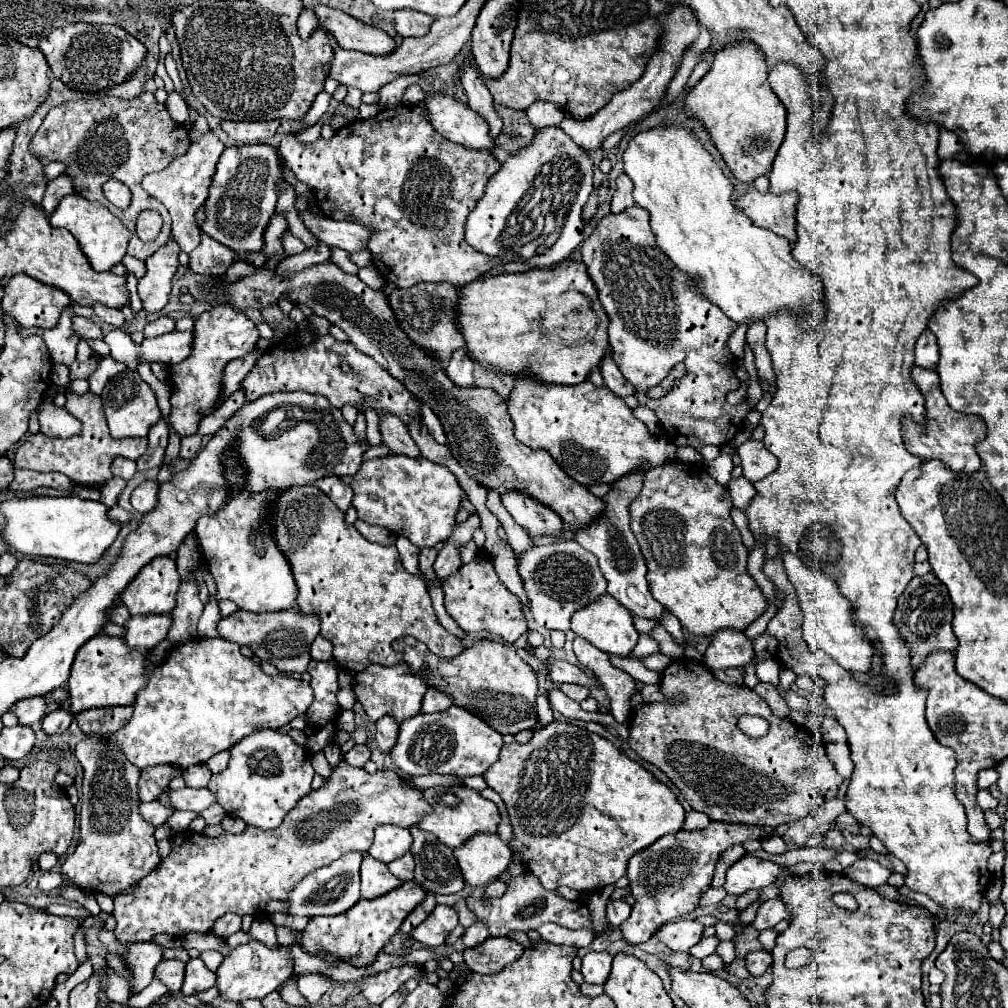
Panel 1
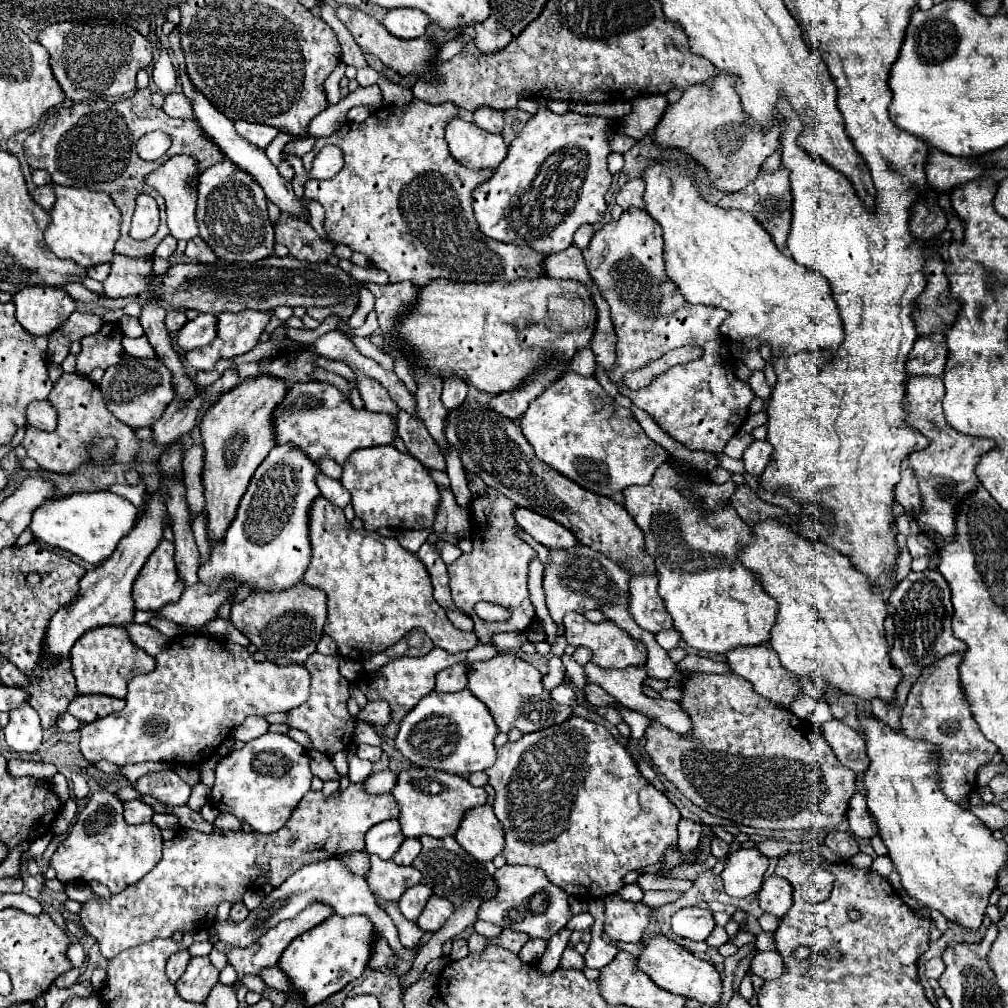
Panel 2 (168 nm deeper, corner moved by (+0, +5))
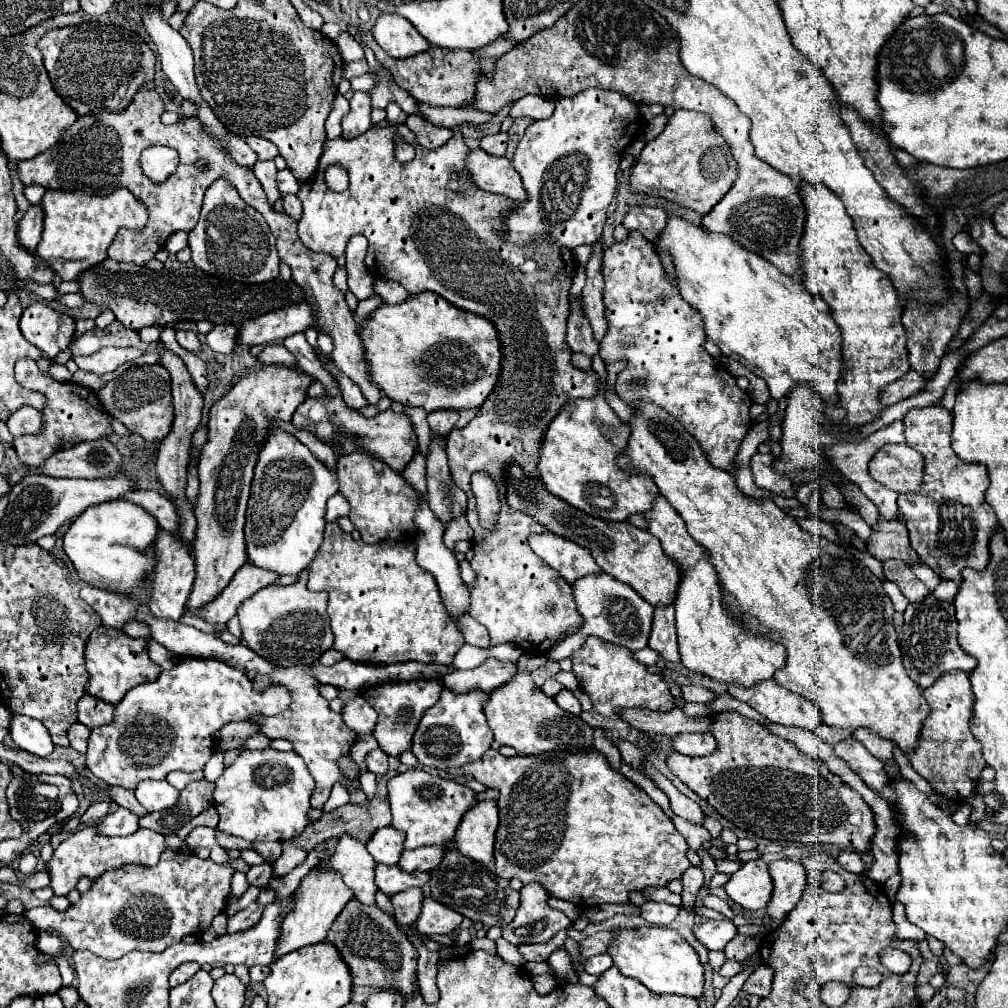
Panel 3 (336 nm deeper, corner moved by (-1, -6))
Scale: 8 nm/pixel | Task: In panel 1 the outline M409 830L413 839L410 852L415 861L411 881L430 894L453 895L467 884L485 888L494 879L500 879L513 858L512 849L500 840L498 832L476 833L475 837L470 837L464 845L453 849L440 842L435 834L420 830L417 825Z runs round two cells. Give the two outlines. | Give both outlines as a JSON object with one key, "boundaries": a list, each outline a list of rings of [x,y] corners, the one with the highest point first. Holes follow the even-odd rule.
{"boundaries":[[[[417,825],[409,830],[413,839],[410,852],[415,861],[411,881],[430,894],[444,896],[460,892],[467,884],[453,854],[453,848],[445,846],[435,834],[420,830]]],[[[498,832],[476,833],[464,845],[453,849],[465,884],[485,888],[507,870],[513,853],[500,839]]]]}

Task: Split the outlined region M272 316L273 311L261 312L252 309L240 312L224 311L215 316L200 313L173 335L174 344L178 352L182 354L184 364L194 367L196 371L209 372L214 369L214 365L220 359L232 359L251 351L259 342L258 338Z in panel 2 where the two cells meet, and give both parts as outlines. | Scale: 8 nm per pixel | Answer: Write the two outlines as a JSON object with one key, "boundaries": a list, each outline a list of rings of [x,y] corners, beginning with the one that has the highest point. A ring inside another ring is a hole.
{"boundaries":[[[[245,309],[245,311],[231,312],[224,311],[215,315],[216,317],[216,337],[214,341],[211,341],[205,347],[198,349],[191,349],[182,353],[183,362],[190,367],[194,367],[196,371],[212,371],[214,365],[220,359],[232,359],[232,357],[238,357],[244,355],[246,352],[251,351],[255,345],[259,342],[258,338],[264,328],[267,327],[268,321],[273,316],[273,311],[261,312],[254,311],[252,309]]],[[[200,313],[195,319],[189,320],[182,326],[178,333],[173,335],[174,344],[179,353],[191,351],[191,349],[198,349],[205,347],[216,337],[216,317],[208,313]]]]}

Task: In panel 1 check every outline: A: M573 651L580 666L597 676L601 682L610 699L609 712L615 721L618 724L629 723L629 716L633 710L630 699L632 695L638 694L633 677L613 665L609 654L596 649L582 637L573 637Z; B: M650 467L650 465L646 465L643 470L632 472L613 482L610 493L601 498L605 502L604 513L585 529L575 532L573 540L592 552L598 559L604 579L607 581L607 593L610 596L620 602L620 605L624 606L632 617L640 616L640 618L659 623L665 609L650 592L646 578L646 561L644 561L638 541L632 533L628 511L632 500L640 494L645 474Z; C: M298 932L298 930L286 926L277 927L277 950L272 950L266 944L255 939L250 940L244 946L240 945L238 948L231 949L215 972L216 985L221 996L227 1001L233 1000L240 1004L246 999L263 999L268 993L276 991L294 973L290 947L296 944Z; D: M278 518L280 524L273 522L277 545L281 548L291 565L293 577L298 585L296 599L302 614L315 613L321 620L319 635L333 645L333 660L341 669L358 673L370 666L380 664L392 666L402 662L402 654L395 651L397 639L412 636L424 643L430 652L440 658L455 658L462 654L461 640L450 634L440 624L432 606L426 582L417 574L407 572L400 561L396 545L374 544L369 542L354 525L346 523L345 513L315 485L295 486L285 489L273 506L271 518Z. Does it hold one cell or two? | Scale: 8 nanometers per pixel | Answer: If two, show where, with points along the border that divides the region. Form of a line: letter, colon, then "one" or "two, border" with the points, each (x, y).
A: one
B: one
C: one
D: one

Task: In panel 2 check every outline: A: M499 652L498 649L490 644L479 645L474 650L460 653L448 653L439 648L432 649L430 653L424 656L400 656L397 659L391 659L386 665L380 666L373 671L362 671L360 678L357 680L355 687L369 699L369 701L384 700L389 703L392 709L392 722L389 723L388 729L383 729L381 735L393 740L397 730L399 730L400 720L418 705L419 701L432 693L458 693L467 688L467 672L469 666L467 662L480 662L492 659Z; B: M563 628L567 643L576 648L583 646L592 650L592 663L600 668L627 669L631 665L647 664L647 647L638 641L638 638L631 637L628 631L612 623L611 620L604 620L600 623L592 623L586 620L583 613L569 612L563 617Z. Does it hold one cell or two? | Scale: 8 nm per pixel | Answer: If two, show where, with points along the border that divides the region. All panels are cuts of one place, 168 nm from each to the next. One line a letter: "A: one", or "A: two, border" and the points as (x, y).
A: two, border (466, 662), (454, 663), (440, 670), (434, 678), (434, 690)
B: one

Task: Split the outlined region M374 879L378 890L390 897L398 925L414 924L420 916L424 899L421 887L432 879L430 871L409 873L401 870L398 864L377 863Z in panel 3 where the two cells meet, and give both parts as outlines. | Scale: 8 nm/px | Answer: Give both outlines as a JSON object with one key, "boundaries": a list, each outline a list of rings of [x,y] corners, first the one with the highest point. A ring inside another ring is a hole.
{"boundaries":[[[[377,863],[374,868],[375,884],[378,890],[391,897],[397,892],[403,892],[408,888],[422,887],[431,881],[430,871],[409,873],[401,870],[398,864]]],[[[421,887],[408,888],[389,898],[394,910],[394,919],[398,922],[398,925],[414,924],[417,917],[420,916],[424,899],[423,890],[421,889]]]]}

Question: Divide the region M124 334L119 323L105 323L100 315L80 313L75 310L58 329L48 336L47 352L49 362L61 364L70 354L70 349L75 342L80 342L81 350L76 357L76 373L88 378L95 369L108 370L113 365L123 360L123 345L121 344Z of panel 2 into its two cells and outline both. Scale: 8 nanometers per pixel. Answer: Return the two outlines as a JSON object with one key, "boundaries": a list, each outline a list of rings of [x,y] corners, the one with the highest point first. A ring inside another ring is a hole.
{"boundaries":[[[[75,310],[58,329],[48,336],[49,362],[61,364],[70,354],[70,349],[81,338],[97,333],[105,321],[96,314],[80,313]]],[[[104,323],[97,333],[81,338],[81,350],[76,357],[76,373],[88,378],[95,369],[108,370],[122,362],[123,337],[119,323]]]]}

